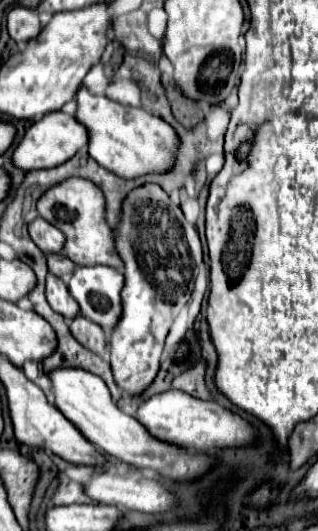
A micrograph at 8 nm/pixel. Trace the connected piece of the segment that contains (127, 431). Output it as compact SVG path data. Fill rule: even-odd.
M57 367L49 371L51 393L55 397L55 407L83 433L83 437L93 443L99 451L119 461L125 461L137 469L149 467L177 481L191 481L211 467L211 459L205 455L189 455L179 447L161 443L153 439L143 425L117 409L105 381L79 367Z

